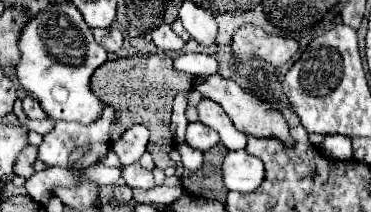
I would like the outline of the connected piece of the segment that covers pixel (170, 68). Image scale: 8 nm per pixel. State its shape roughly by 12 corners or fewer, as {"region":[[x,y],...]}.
{"region":[[166,54],[106,62],[92,92],[114,108],[110,138],[128,126],[150,130],[160,166],[170,152],[172,100],[194,74]]}

